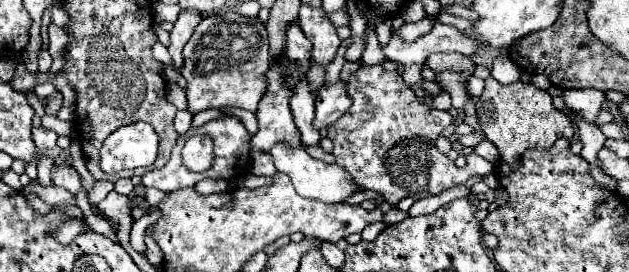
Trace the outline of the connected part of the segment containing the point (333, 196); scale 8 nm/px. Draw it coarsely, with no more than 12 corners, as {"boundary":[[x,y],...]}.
{"boundary":[[285,143],[271,149],[277,171],[301,197],[343,203],[359,185],[343,167]]}

